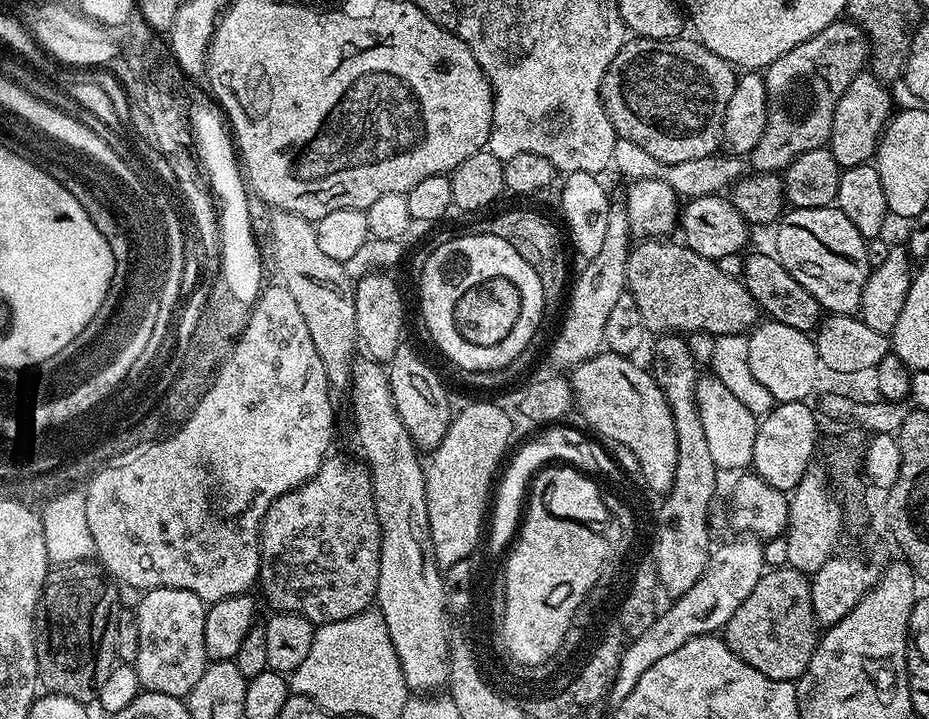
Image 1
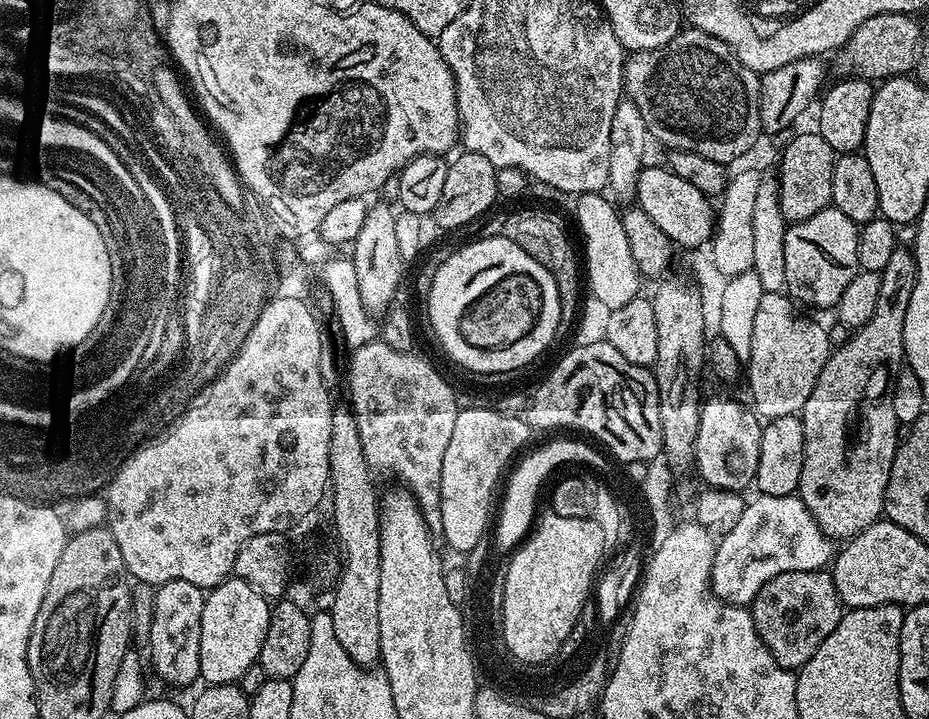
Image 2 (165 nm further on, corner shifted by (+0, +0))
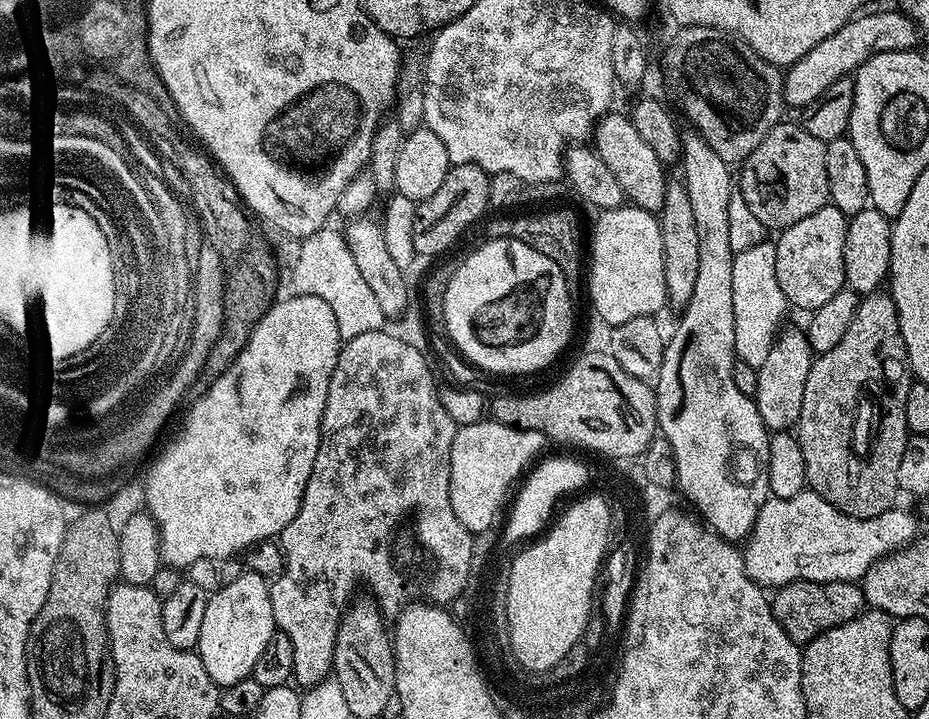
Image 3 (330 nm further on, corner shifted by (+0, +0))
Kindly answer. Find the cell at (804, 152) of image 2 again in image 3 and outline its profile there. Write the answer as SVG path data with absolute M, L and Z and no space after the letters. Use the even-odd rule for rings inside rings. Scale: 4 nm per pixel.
M781 122L774 125L766 138L758 142L758 146L742 162L744 168L738 172L738 189L744 195L747 206L760 223L768 230L783 230L794 226L794 222L802 222L814 210L822 210L822 206L829 204L828 183L826 182L826 150L825 141L814 138L799 123L787 124Z

